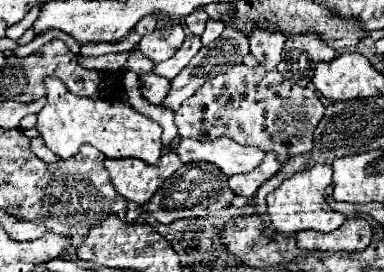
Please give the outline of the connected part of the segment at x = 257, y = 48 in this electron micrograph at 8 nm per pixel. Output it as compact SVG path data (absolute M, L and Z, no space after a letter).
M254 30L250 36L250 54L256 58L258 64L266 66L268 70L276 70L278 62L282 60L282 46L286 38L280 32L264 32L264 30Z

